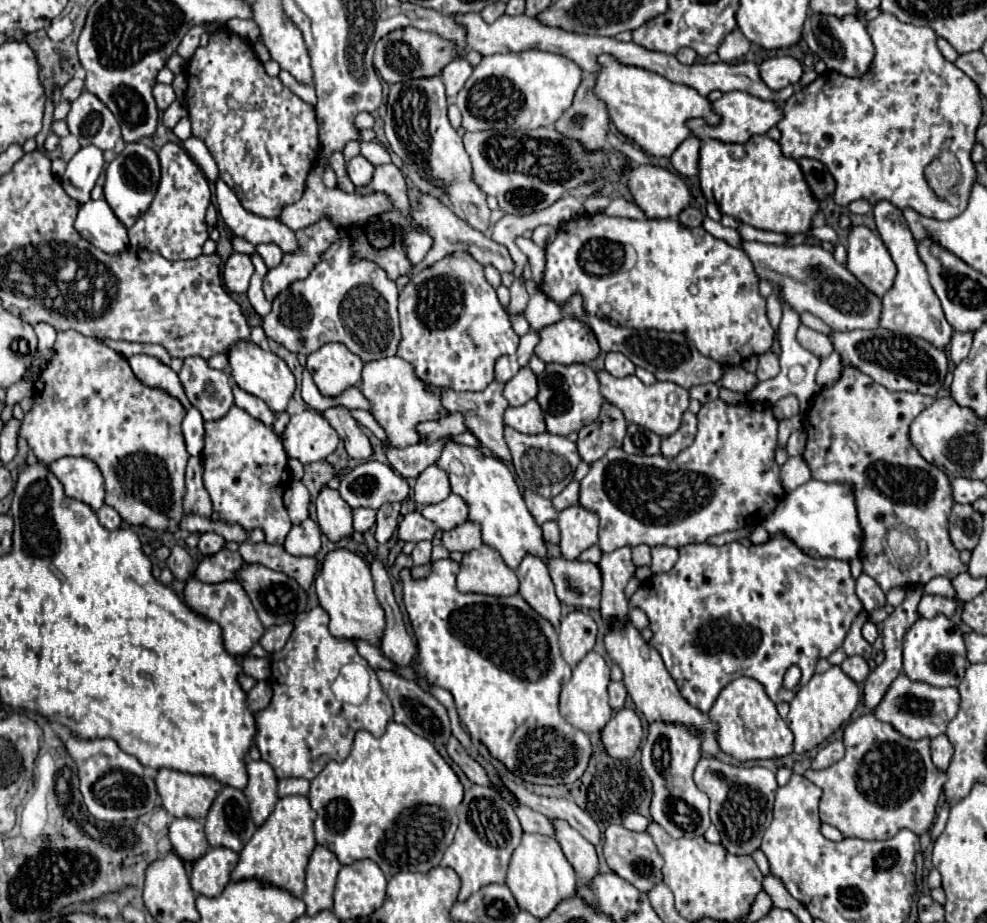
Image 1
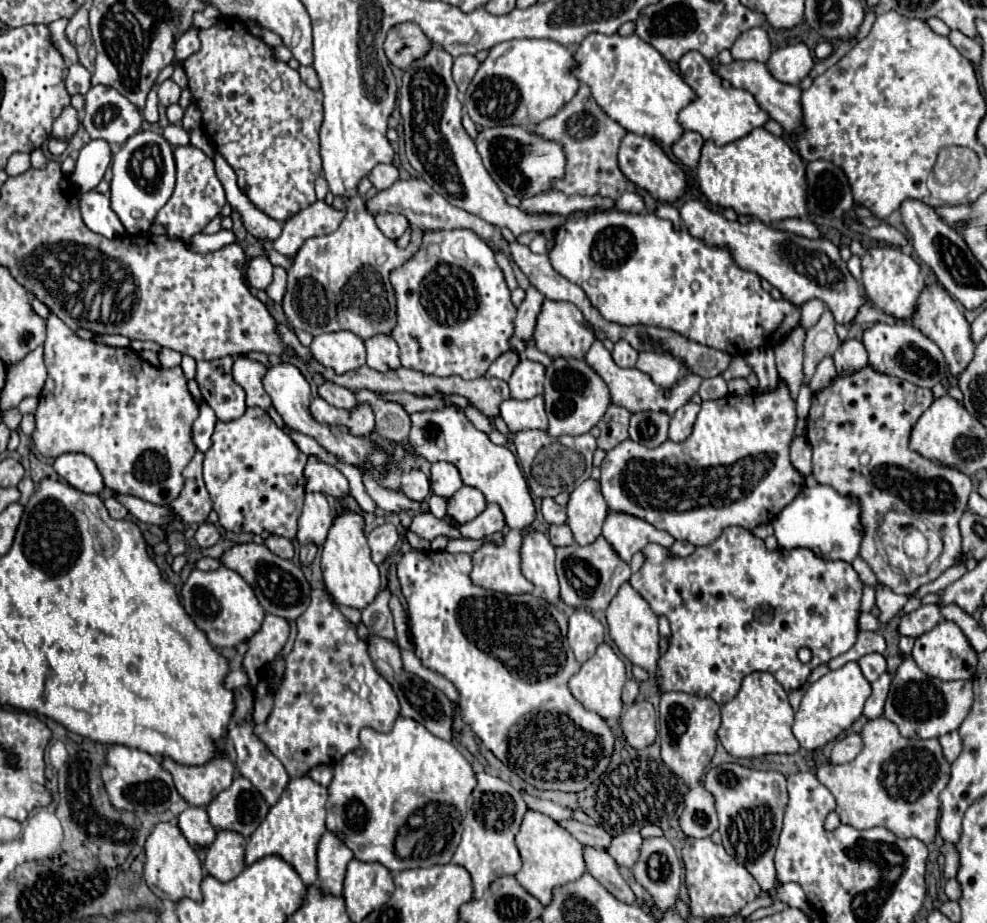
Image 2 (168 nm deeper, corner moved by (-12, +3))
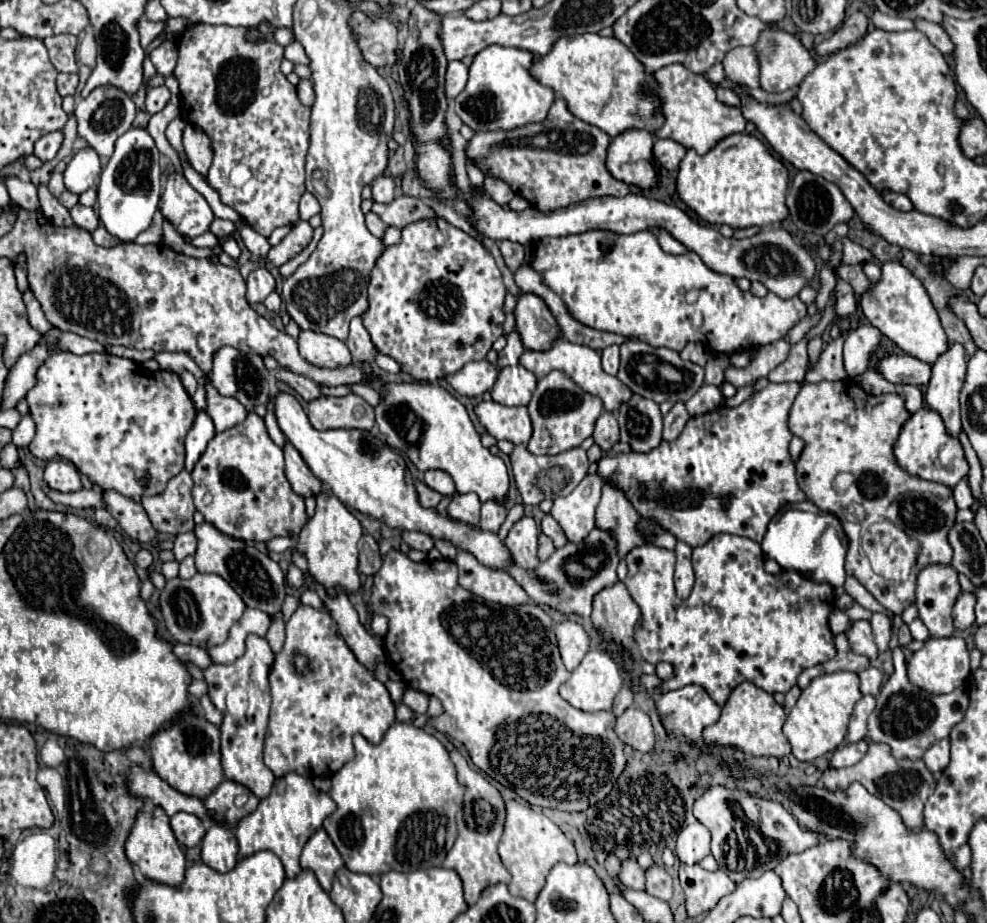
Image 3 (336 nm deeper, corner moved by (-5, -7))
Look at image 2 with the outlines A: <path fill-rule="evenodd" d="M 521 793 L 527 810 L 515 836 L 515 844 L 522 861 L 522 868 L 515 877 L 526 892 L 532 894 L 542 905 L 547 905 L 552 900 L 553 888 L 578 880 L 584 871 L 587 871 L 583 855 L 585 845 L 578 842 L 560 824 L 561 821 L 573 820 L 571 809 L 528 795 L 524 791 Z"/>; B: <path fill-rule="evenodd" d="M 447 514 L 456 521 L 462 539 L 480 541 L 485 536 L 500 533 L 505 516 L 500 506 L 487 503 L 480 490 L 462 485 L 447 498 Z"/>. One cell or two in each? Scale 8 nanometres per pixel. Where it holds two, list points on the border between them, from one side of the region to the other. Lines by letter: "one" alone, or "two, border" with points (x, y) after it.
A: two, border (527, 807), (542, 811), (559, 823)
B: two, border (487, 503), (481, 512), (458, 526)

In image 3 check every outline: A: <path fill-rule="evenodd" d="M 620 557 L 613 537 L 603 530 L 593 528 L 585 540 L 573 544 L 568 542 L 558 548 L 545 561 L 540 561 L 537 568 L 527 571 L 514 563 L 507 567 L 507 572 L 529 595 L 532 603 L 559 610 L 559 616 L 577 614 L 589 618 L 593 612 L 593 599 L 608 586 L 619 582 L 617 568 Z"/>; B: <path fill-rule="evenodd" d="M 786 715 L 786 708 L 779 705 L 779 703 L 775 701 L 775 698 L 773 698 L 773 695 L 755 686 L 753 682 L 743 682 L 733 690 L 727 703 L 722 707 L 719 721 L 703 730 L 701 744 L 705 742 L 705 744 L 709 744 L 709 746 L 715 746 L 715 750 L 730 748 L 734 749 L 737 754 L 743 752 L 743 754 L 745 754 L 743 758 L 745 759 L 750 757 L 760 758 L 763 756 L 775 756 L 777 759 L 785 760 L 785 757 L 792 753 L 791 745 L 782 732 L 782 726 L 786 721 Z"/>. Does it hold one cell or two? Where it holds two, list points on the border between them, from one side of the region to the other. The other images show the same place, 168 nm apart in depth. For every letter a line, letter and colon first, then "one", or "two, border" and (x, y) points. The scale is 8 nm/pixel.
A: one
B: one

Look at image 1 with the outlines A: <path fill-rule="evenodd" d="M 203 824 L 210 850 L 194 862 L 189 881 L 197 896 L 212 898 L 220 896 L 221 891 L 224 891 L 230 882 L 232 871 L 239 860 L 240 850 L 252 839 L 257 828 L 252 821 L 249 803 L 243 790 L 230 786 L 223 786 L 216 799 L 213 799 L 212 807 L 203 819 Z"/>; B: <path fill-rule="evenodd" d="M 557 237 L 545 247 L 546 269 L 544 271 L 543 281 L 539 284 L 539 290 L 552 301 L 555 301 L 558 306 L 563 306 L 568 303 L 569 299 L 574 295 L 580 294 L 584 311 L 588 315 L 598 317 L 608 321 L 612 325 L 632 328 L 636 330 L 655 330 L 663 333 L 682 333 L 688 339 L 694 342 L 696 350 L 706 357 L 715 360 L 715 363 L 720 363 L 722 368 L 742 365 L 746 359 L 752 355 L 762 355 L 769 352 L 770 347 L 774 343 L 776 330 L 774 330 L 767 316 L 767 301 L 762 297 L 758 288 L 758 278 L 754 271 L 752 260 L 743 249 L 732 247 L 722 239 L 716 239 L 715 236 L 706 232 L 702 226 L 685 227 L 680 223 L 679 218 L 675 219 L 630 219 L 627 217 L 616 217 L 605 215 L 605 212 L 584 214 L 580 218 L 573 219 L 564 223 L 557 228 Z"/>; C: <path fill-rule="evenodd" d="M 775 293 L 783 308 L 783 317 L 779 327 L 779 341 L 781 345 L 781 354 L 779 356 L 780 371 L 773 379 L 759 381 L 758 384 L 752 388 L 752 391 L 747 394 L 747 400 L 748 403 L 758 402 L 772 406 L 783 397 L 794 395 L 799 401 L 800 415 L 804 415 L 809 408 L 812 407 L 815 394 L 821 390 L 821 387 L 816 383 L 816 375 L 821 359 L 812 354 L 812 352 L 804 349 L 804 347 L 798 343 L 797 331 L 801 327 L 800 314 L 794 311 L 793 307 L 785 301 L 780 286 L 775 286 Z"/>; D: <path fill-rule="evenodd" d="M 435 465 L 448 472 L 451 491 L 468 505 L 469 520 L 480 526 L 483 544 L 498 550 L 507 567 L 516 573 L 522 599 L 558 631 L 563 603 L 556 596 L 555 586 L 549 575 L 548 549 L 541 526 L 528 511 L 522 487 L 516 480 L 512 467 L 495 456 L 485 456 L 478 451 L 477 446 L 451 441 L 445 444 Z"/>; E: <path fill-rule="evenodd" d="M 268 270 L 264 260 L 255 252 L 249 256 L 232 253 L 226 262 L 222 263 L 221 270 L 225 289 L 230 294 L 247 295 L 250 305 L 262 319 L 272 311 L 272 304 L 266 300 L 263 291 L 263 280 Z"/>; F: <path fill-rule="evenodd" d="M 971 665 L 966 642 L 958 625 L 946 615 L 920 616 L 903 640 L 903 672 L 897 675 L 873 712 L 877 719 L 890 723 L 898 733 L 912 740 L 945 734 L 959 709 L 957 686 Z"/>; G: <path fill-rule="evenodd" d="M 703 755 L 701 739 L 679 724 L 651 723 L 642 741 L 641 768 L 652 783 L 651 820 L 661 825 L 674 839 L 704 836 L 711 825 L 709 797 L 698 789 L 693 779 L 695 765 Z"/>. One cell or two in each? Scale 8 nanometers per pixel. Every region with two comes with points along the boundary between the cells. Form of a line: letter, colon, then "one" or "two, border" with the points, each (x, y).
A: two, border (210, 848), (225, 846), (238, 854)
B: one
C: one
D: two, border (546, 564), (537, 556), (527, 554), (519, 562), (515, 572)
E: two, border (249, 256), (253, 265), (253, 273), (248, 281), (245, 294)
F: two, border (902, 672), (911, 680), (921, 680), (935, 686), (956, 687)
G: one

